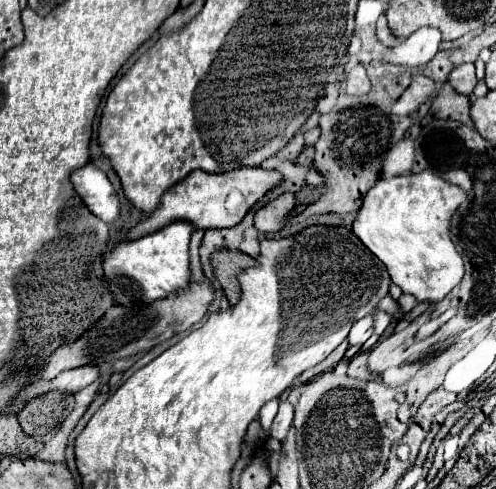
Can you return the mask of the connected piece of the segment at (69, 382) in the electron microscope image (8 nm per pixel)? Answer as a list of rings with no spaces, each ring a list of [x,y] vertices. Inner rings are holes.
[[[81,367],[81,369],[73,369],[73,371],[65,371],[61,375],[57,375],[47,391],[69,391],[75,393],[83,387],[87,387],[89,383],[93,383],[99,377],[97,367]]]

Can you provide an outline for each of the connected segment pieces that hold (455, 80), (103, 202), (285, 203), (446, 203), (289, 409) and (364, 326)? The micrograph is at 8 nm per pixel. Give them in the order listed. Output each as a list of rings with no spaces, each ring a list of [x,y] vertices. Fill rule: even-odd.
[[[463,63],[459,67],[455,67],[449,75],[449,83],[453,85],[453,89],[457,93],[463,95],[471,95],[475,85],[477,85],[477,77],[475,77],[475,65],[473,63]]]
[[[87,163],[85,167],[71,173],[71,181],[93,215],[97,215],[109,225],[121,217],[121,203],[117,191],[99,167]]]
[[[281,193],[277,199],[269,201],[265,207],[255,211],[255,227],[261,233],[275,233],[283,227],[283,219],[295,205],[293,193]]]
[[[423,171],[417,175],[399,175],[391,179],[379,179],[365,195],[363,205],[359,209],[359,215],[353,223],[353,233],[361,239],[361,243],[377,255],[395,285],[403,289],[403,293],[413,295],[419,303],[429,301],[439,303],[455,285],[459,285],[463,277],[463,259],[455,251],[453,241],[449,237],[449,221],[453,211],[459,207],[459,203],[465,199],[465,191],[461,191],[457,185],[443,181],[433,171]]]
[[[283,399],[279,403],[279,413],[277,413],[277,417],[271,425],[271,437],[283,441],[287,437],[287,431],[291,427],[291,423],[293,423],[293,405],[287,399]]]
[[[365,317],[365,319],[359,319],[351,327],[347,341],[349,341],[349,345],[363,345],[371,337],[371,333],[373,333],[373,319]]]

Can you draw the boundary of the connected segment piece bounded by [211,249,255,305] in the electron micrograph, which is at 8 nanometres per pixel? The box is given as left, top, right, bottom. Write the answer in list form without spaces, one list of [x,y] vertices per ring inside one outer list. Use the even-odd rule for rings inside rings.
[[[221,249],[211,255],[211,267],[213,267],[215,279],[219,281],[219,285],[225,291],[231,305],[235,305],[241,297],[241,287],[239,287],[237,277],[243,269],[247,269],[251,265],[255,265],[255,259],[241,251]]]

